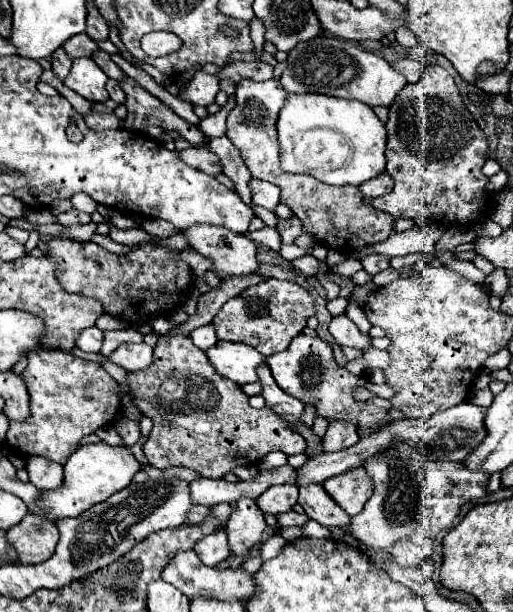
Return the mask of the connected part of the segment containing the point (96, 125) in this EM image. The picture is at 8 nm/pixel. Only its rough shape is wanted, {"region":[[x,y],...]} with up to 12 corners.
{"region":[[90,113],[86,125],[94,131],[120,129],[122,121],[110,115]]}

